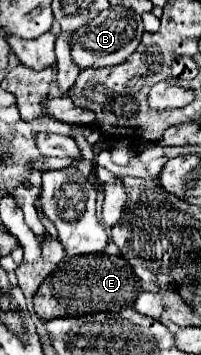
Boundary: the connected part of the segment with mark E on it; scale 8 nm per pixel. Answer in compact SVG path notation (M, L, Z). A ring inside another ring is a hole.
M65 256L55 266L55 272L51 272L51 276L47 276L33 294L33 310L41 320L67 318L87 312L105 312L113 308L133 308L139 294L139 278L131 270L129 262L121 256Z

